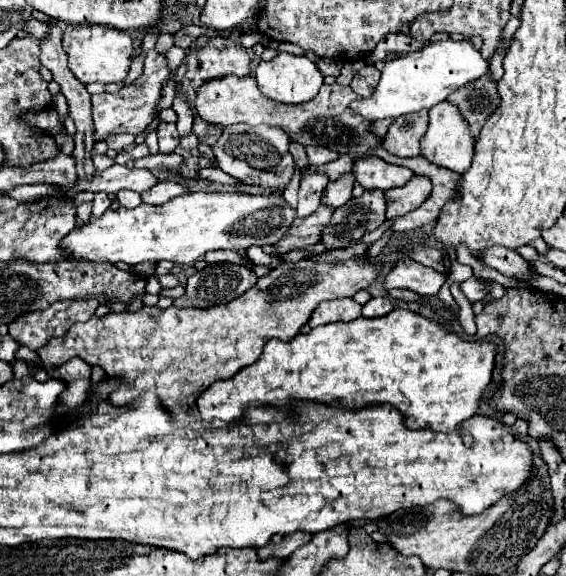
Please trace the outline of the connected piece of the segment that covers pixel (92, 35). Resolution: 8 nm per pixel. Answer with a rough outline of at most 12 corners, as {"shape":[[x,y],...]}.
{"shape":[[68,25],[62,47],[78,81],[120,83],[134,59],[128,33]]}

